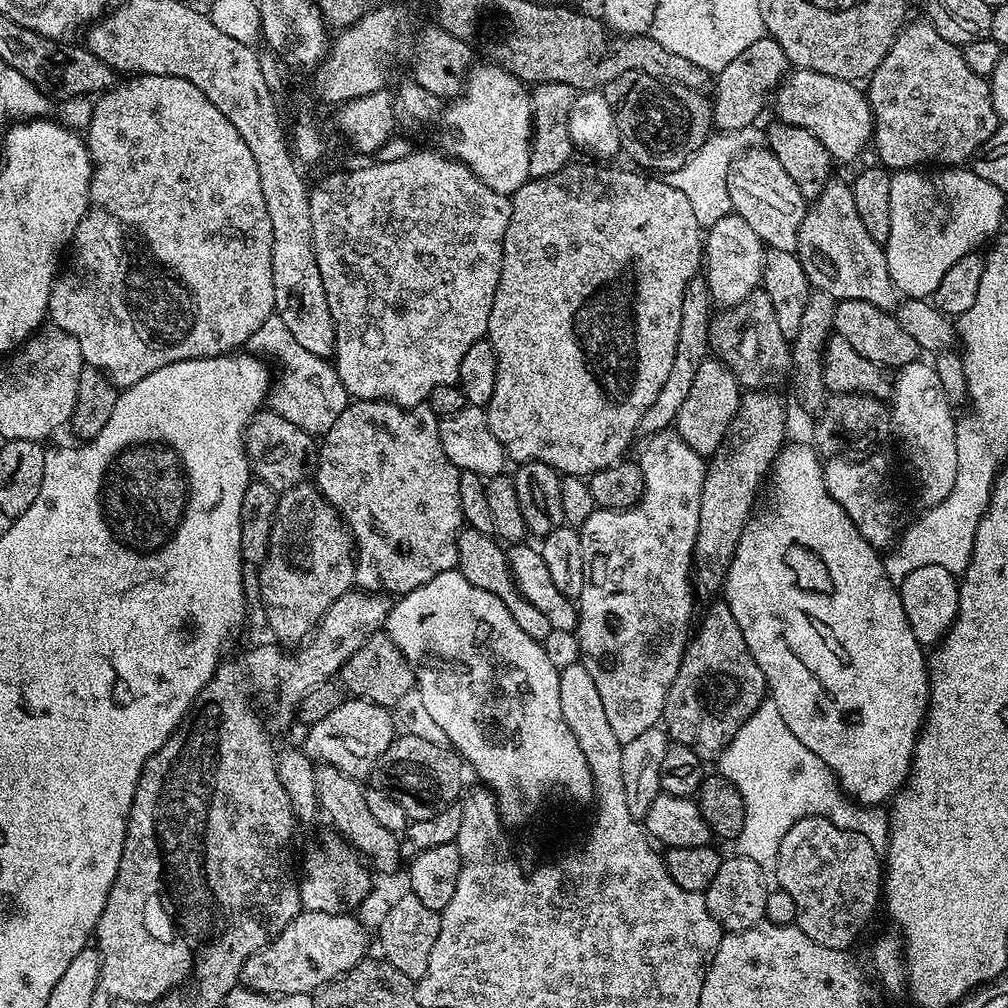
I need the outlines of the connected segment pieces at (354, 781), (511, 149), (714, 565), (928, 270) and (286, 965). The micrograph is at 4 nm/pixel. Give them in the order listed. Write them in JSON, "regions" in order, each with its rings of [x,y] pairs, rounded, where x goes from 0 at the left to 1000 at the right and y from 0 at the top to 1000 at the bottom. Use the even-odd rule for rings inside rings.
{"regions":[[[[317,758],[313,762],[313,792],[318,803],[325,805],[330,815],[337,820],[336,828],[363,853],[367,853],[366,858],[381,866],[389,866],[397,856],[399,850],[397,848],[397,833],[394,826],[383,823],[383,819],[378,819],[375,812],[371,812],[371,808],[367,808],[367,800],[363,800],[363,792],[361,791],[361,782],[358,775],[351,770],[340,770],[339,767],[331,760],[326,758]]],[[[491,62],[483,63],[469,63],[458,93],[445,98],[441,107],[439,104],[435,115],[436,146],[449,159],[458,160],[486,188],[507,195],[526,178],[528,96],[519,79]]],[[[742,387],[735,392],[734,407],[726,418],[720,438],[715,440],[701,457],[694,491],[692,534],[688,553],[688,583],[691,588],[713,588],[717,584],[718,570],[728,554],[732,534],[742,521],[742,513],[746,511],[751,499],[750,483],[757,472],[759,475],[763,471],[766,457],[770,455],[772,445],[779,439],[780,401],[762,388]]],[[[940,165],[936,169],[890,170],[883,181],[883,236],[877,246],[883,276],[889,281],[890,291],[901,296],[924,295],[946,260],[969,249],[979,234],[987,235],[993,229],[996,198],[998,191],[990,188],[990,185],[982,185],[978,177],[970,177],[970,173],[956,165]]],[[[298,904],[280,927],[244,950],[237,975],[265,988],[304,988],[334,972],[366,947],[364,923],[351,910],[339,908],[336,904]]]]}

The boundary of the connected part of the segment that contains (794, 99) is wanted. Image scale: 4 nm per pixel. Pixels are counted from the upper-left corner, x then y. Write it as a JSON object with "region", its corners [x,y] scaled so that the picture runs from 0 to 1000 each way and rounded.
{"region":[[[799,67],[783,70],[768,91],[769,118],[808,133],[822,150],[826,160],[845,159],[860,143],[862,146],[867,135],[865,106],[861,104],[860,94],[849,87],[852,86],[846,80],[823,77],[823,73],[812,73]]]}

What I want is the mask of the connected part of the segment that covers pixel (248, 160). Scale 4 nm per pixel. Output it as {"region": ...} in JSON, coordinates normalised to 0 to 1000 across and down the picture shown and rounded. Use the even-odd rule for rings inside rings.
{"region":[[[142,73],[132,74],[130,77],[124,78],[124,81],[116,82],[114,87],[110,87],[108,91],[100,91],[94,96],[91,105],[91,116],[87,122],[85,128],[85,142],[87,144],[87,152],[91,158],[91,180],[89,181],[89,188],[87,189],[87,207],[85,212],[81,216],[81,220],[77,224],[73,235],[73,247],[75,251],[71,254],[71,259],[67,262],[67,267],[61,269],[57,273],[54,284],[50,288],[50,300],[48,301],[48,313],[47,316],[51,318],[55,324],[65,327],[65,331],[69,331],[77,339],[79,344],[79,350],[83,356],[84,362],[88,365],[95,365],[99,369],[102,369],[116,386],[122,387],[133,383],[137,379],[141,379],[141,375],[145,375],[145,371],[153,371],[153,367],[161,367],[161,363],[169,363],[173,359],[181,359],[182,357],[195,357],[196,355],[204,355],[205,353],[220,353],[223,351],[233,350],[235,347],[241,346],[245,342],[248,334],[253,331],[264,315],[274,309],[274,301],[272,300],[272,272],[270,271],[270,249],[272,248],[272,232],[270,231],[270,225],[268,224],[268,212],[264,212],[264,196],[260,196],[260,177],[256,177],[256,164],[253,163],[251,155],[248,153],[248,148],[244,145],[243,139],[240,137],[240,133],[236,133],[236,129],[232,129],[232,125],[228,125],[228,117],[224,117],[224,113],[220,113],[220,109],[216,109],[216,105],[212,105],[212,101],[208,101],[208,97],[204,97],[204,93],[200,93],[200,89],[196,89],[196,85],[192,85],[192,81],[185,81],[185,77],[173,77],[172,75],[145,75]],[[133,222],[133,256],[137,256],[137,260],[141,264],[133,264],[135,258],[128,260],[128,267],[126,271],[120,275],[115,272],[107,272],[107,270],[115,270],[113,266],[116,262],[113,262],[115,258],[97,258],[99,260],[99,266],[101,272],[93,270],[93,260],[91,258],[91,240],[93,244],[107,238],[111,248],[116,248],[116,237],[123,231],[123,228]],[[99,281],[103,283],[105,289],[111,294],[99,294],[98,286]]]}

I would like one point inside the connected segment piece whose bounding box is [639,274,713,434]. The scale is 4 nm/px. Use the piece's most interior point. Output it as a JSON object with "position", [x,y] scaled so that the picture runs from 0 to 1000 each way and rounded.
{"position":[690,317]}

